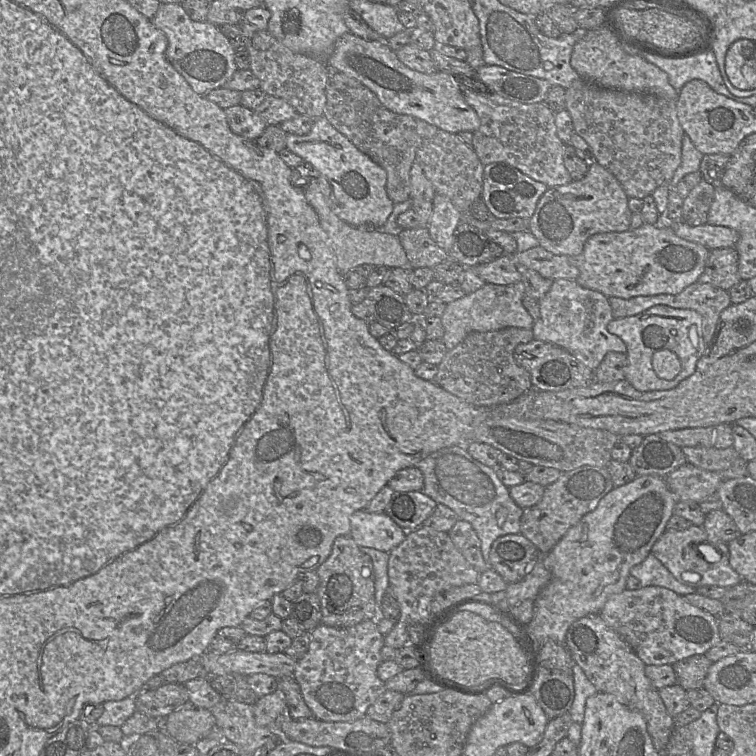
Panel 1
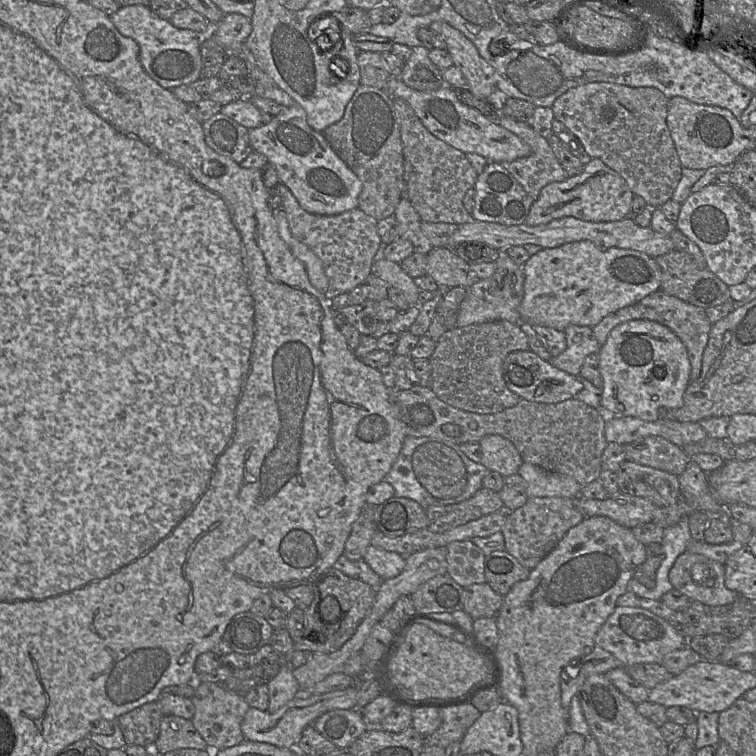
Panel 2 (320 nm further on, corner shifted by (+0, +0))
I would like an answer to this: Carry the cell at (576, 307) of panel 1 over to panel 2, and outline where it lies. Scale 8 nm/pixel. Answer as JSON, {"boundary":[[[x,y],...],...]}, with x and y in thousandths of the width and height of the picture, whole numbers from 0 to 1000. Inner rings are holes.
{"boundary":[[[753,430],[746,439],[750,459],[741,470],[730,472],[728,480],[758,497],[767,497],[774,474],[780,468],[791,467],[795,456],[788,450],[782,433]]]}

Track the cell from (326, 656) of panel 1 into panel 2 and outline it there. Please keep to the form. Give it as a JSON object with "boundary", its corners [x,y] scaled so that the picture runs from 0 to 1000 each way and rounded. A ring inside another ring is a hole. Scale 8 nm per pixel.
{"boundary":[[[475,937],[434,940],[422,947],[413,959],[448,992],[459,992],[485,966]]]}

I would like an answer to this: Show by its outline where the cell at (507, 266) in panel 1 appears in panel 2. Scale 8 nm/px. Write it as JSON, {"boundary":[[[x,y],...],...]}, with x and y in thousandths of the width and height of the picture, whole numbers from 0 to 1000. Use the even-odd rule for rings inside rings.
{"boundary":[[[590,327],[573,328],[565,336],[565,364],[583,382],[620,381],[634,372],[623,352],[603,337],[601,329]]]}

